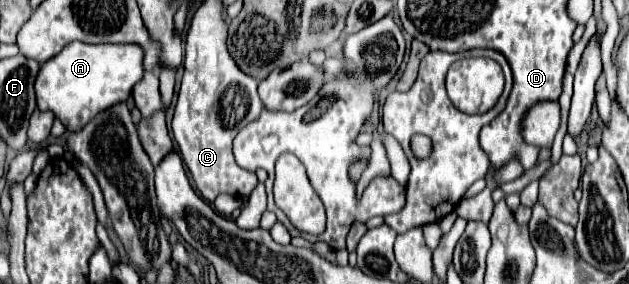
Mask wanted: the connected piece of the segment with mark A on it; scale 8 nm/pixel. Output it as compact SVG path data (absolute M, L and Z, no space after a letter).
M73 41L53 59L41 65L35 81L37 107L53 111L69 133L81 131L99 111L123 103L133 95L135 83L143 79L143 49L127 45L89 45Z

